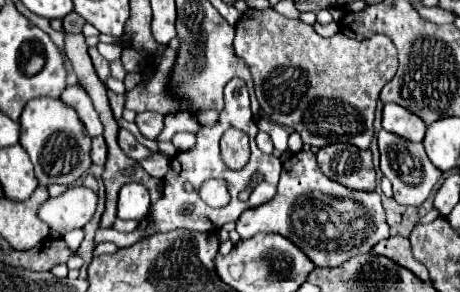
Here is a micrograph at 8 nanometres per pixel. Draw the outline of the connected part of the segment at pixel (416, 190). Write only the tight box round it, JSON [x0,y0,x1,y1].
[377,129,441,207]

